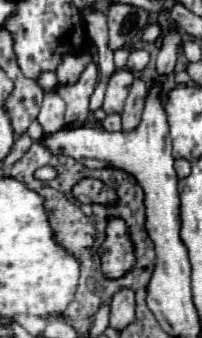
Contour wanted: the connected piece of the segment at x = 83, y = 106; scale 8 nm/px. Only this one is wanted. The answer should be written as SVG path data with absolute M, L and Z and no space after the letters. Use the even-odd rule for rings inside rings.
M91 63L81 73L79 81L75 85L59 87L57 93L67 103L65 125L67 128L81 127L89 115L89 97L97 85L97 65Z

